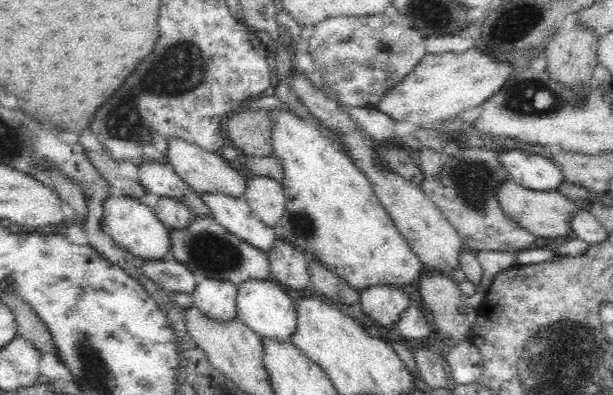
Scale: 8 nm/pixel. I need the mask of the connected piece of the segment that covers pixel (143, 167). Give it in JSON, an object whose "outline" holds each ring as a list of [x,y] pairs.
{"outline":[[[145,160],[141,163],[137,165],[139,167],[139,181],[137,182],[145,188],[145,192],[173,198],[183,197],[194,214],[210,214],[209,207],[203,203],[199,193],[177,176],[168,162]]]}

